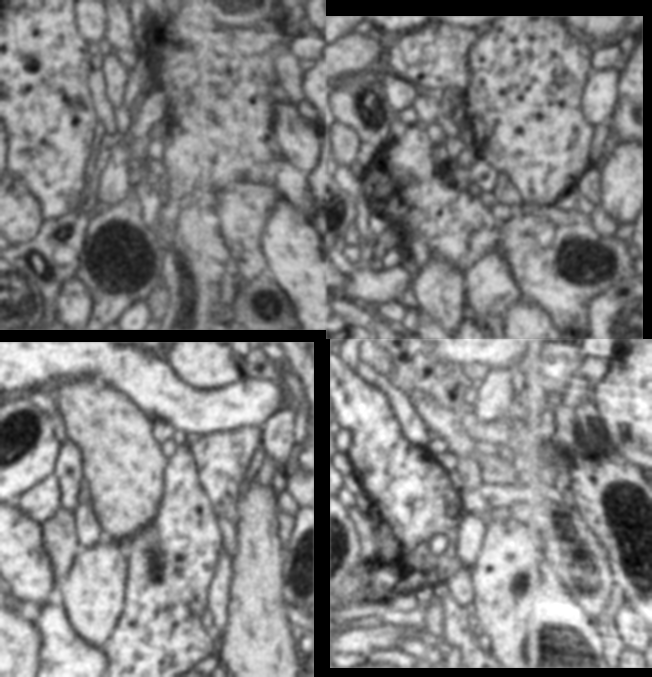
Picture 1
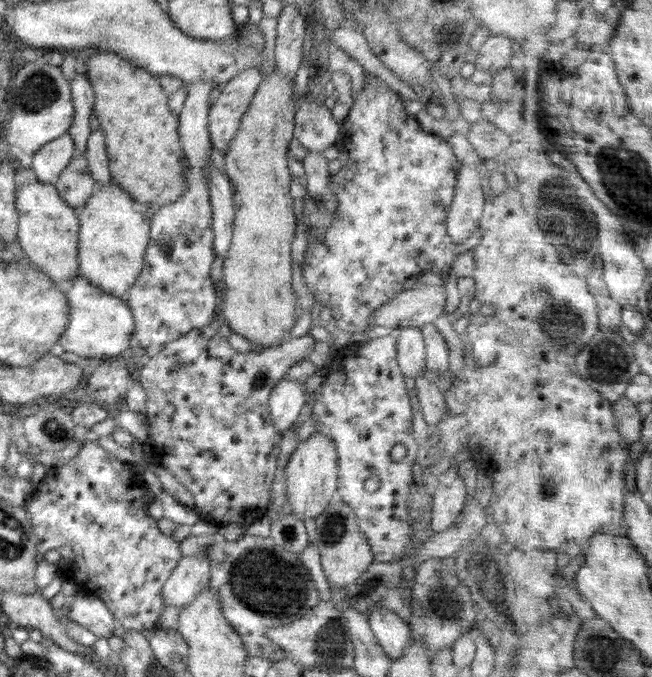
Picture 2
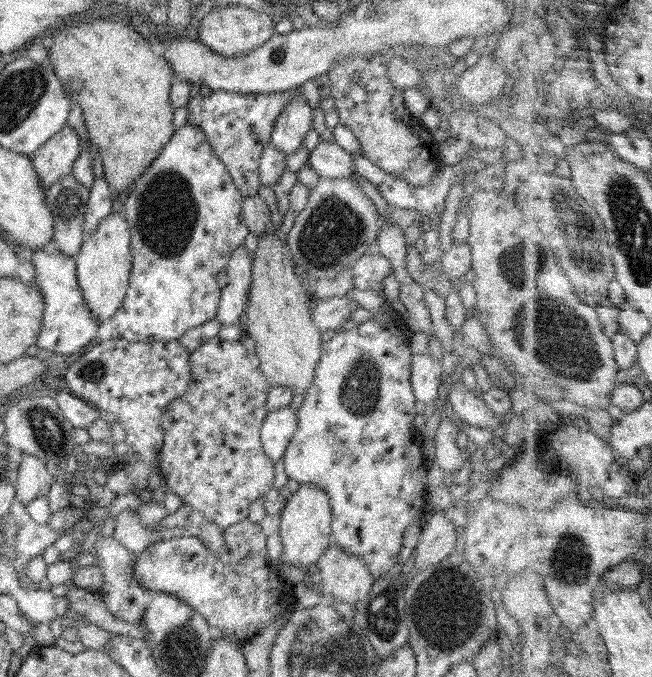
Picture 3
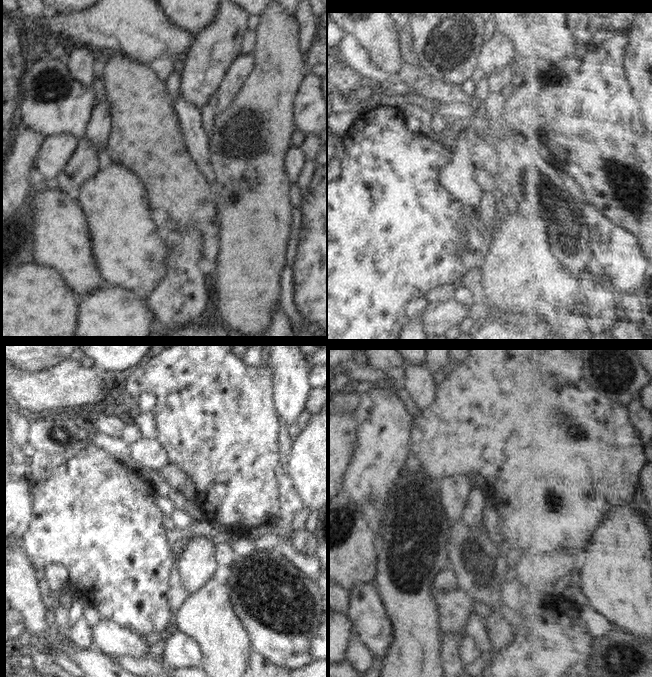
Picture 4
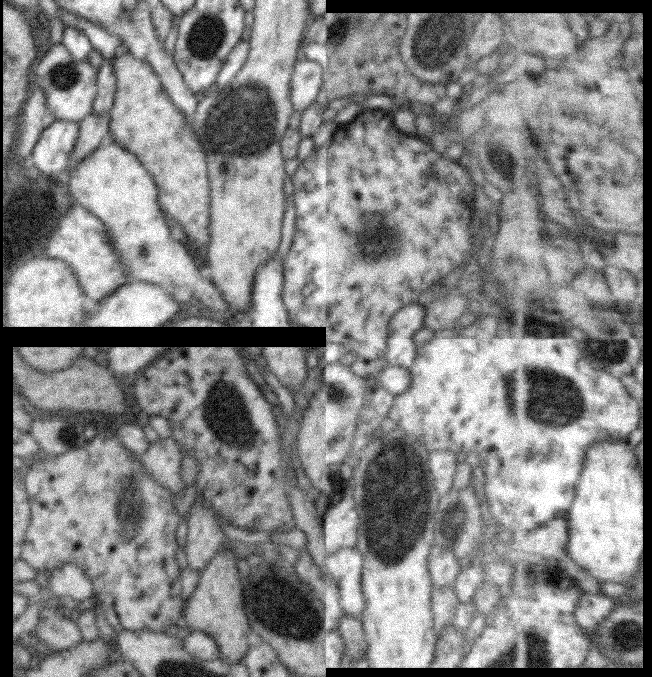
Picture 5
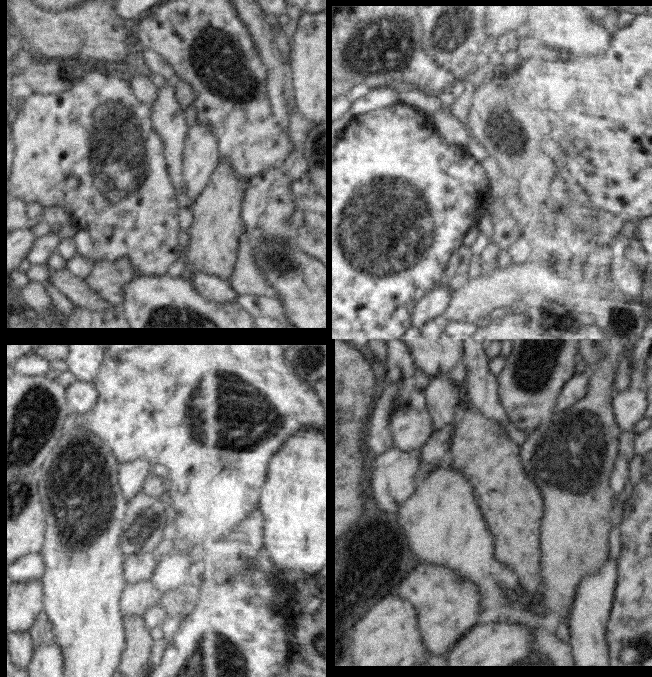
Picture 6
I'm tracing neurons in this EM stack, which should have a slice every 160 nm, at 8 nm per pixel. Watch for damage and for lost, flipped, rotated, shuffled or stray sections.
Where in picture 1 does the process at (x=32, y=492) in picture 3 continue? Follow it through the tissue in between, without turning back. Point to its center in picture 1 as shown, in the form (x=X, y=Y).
(x=346, y=141)

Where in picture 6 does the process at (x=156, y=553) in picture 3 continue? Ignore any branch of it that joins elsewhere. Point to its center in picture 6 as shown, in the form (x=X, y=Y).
(x=306, y=289)

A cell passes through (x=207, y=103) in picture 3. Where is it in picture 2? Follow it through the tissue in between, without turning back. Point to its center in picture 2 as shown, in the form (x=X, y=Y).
(x=225, y=116)

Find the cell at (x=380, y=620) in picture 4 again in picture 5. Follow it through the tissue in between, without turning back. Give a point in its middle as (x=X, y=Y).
(x=346, y=566)

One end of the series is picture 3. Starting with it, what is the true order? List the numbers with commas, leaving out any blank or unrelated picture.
3, 1, 2, 4, 5, 6

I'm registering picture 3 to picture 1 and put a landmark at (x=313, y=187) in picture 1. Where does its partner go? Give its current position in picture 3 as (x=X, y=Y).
(x=639, y=535)

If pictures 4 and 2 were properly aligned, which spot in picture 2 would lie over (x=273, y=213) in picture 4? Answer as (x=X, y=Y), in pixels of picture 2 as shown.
(x=271, y=216)

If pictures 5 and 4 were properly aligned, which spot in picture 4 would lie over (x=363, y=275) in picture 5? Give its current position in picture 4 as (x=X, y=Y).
(x=373, y=276)

